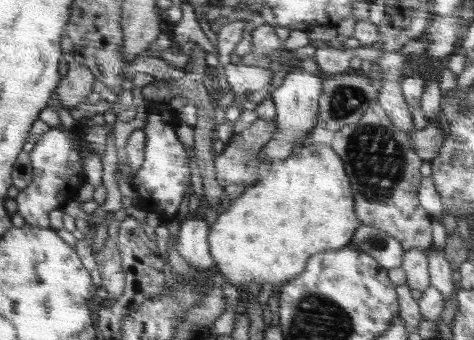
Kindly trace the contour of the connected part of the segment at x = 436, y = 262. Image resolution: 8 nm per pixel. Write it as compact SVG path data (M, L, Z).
M433 244L425 251L428 258L430 285L434 286L445 299L449 299L457 286L450 262L445 258L444 251L436 249Z

